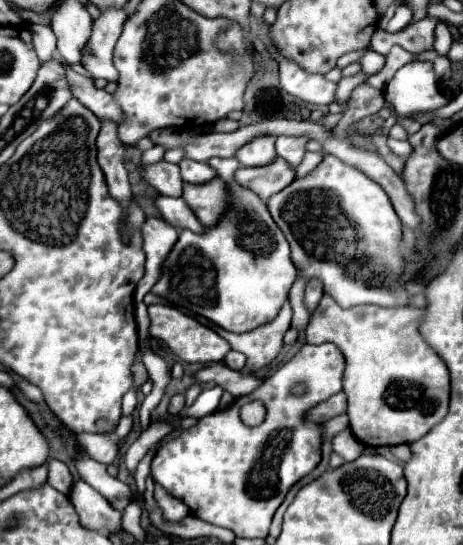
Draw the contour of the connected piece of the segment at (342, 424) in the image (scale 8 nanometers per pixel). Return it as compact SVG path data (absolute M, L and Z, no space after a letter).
M342 413L342 415L338 415L338 417L328 419L328 421L324 423L324 429L326 429L326 435L324 435L324 445L322 445L322 461L320 461L318 469L310 473L310 477L320 477L322 473L328 471L328 461L330 461L330 455L332 455L332 439L334 439L338 433L350 429L348 415Z

